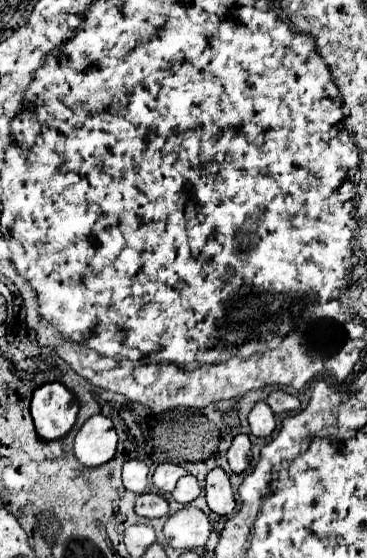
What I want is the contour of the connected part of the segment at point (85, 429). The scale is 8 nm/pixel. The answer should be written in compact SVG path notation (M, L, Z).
M92 415L76 433L74 455L86 467L98 467L108 463L116 453L116 431L108 417Z

